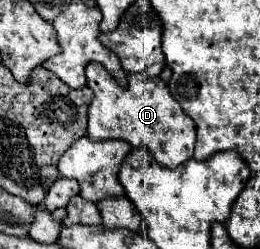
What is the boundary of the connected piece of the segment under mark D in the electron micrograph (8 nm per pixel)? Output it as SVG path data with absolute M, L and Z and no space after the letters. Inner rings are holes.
M89 63L87 85L93 89L93 101L89 103L87 113L87 135L91 139L123 139L133 147L145 145L163 167L177 167L185 163L185 159L193 157L197 125L169 95L169 87L163 79L153 79L145 73L131 73L127 77L127 87L123 87L105 71L101 63Z

